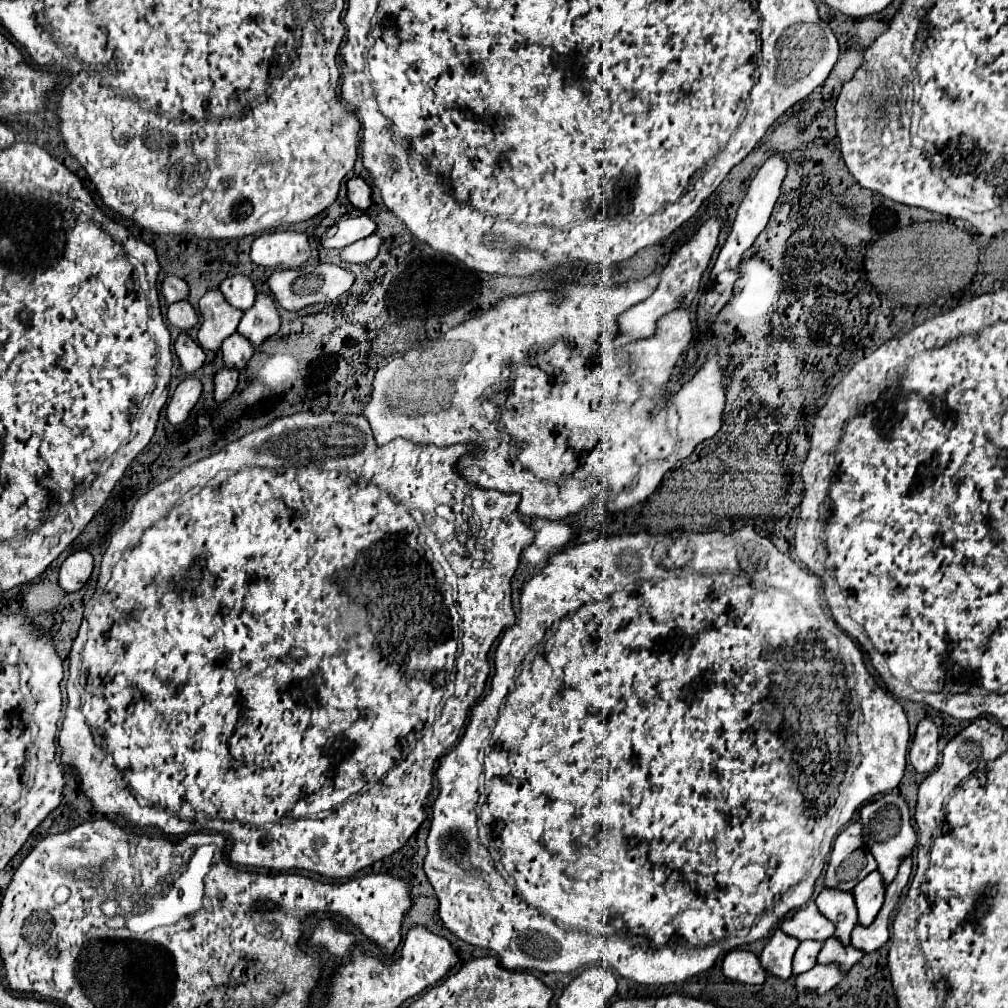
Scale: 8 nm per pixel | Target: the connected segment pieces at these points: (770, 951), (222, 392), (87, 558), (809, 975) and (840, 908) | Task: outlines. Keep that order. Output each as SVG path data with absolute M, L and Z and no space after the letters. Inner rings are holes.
M777 929L777 931L771 935L769 943L765 945L763 953L759 955L761 967L763 967L769 975L773 975L773 977L777 977L777 979L781 979L781 981L789 979L789 977L791 977L793 953L797 951L797 945L799 945L797 941L793 941L791 937L785 937L785 933L781 933L781 931Z
M221 369L215 375L215 401L223 403L231 397L231 393L237 389L239 373L235 369Z
M85 549L75 551L61 565L59 585L67 593L79 591L85 585L85 581L91 577L91 571L93 571L93 557L91 557L91 553L85 551Z
M815 965L813 969L797 975L795 989L803 993L807 991L807 993L823 995L829 989L833 989L841 979L843 979L843 973L841 969L837 969L837 965Z
M823 889L815 899L815 903L819 913L835 925L833 937L837 937L843 945L849 945L849 935L857 923L853 895L837 889Z

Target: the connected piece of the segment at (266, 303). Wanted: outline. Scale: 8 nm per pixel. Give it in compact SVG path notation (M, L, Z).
M257 293L257 305L243 313L237 333L249 339L253 347L259 347L279 331L279 323L281 321L273 299L265 293Z

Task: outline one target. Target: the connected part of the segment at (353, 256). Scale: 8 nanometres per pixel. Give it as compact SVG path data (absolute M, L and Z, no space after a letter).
M369 235L349 247L345 247L341 251L341 261L345 265L353 265L353 263L369 263L371 259L375 259L375 255L379 253L381 247L381 237L377 235Z

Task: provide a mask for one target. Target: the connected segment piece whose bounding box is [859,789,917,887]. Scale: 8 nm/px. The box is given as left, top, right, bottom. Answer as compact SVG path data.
M891 791L871 803L867 803L865 807L861 807L859 811L859 823L863 825L863 845L871 851L871 855L877 861L877 871L883 877L885 887L895 879L897 875L897 867L901 863L903 857L907 857L915 843L917 843L917 835L915 829L911 827L911 817L909 817L909 807L905 803L905 799L899 795L899 791Z

